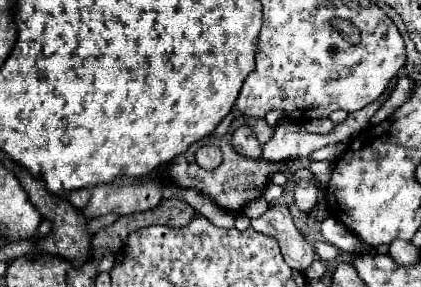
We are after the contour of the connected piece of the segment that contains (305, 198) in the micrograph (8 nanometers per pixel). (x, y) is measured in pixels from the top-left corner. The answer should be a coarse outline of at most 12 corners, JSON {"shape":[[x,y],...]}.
{"shape":[[313,185],[295,187],[295,205],[311,211],[317,203]]}

